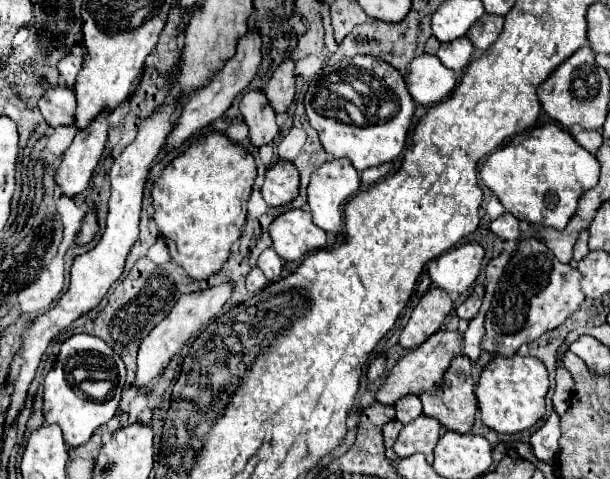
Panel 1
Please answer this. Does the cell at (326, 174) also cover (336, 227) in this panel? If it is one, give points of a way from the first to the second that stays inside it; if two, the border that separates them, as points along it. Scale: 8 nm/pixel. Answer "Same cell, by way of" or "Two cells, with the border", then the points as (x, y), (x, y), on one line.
Same cell, by way of (332, 214)

